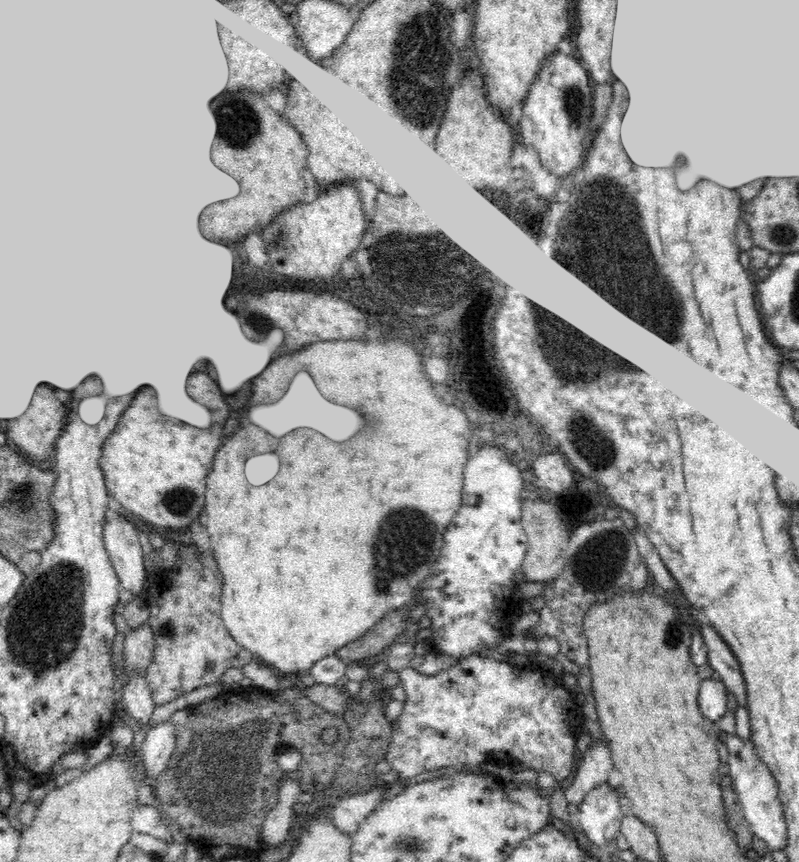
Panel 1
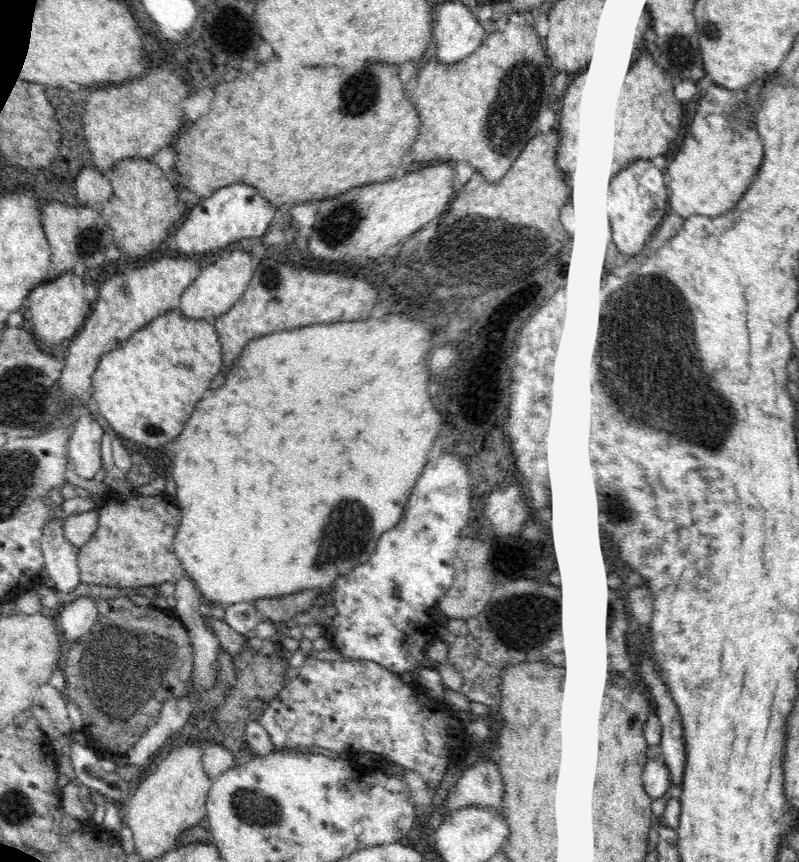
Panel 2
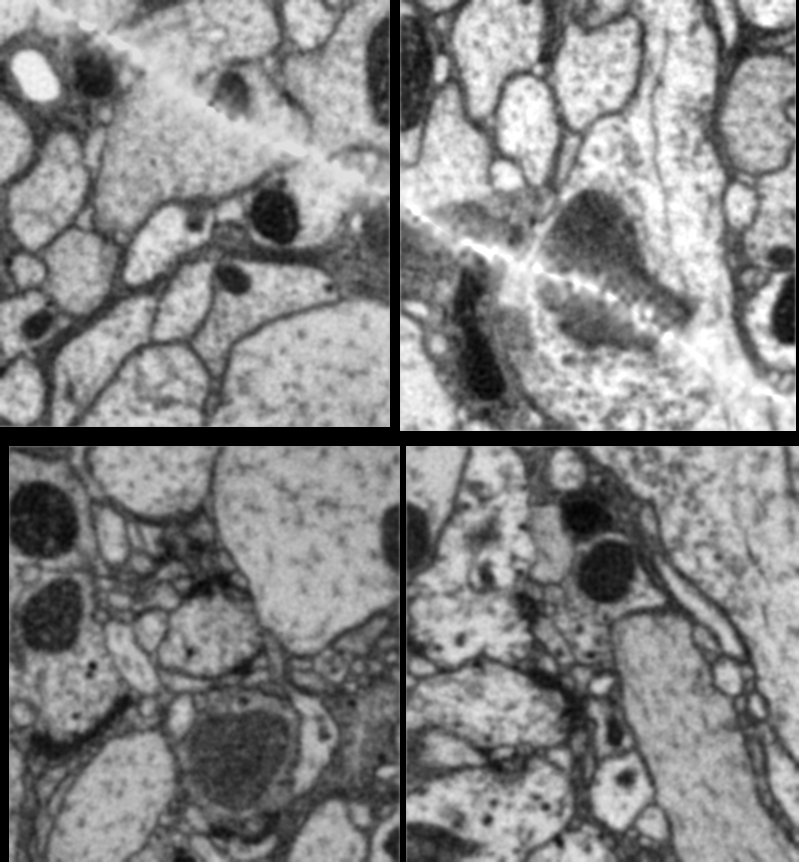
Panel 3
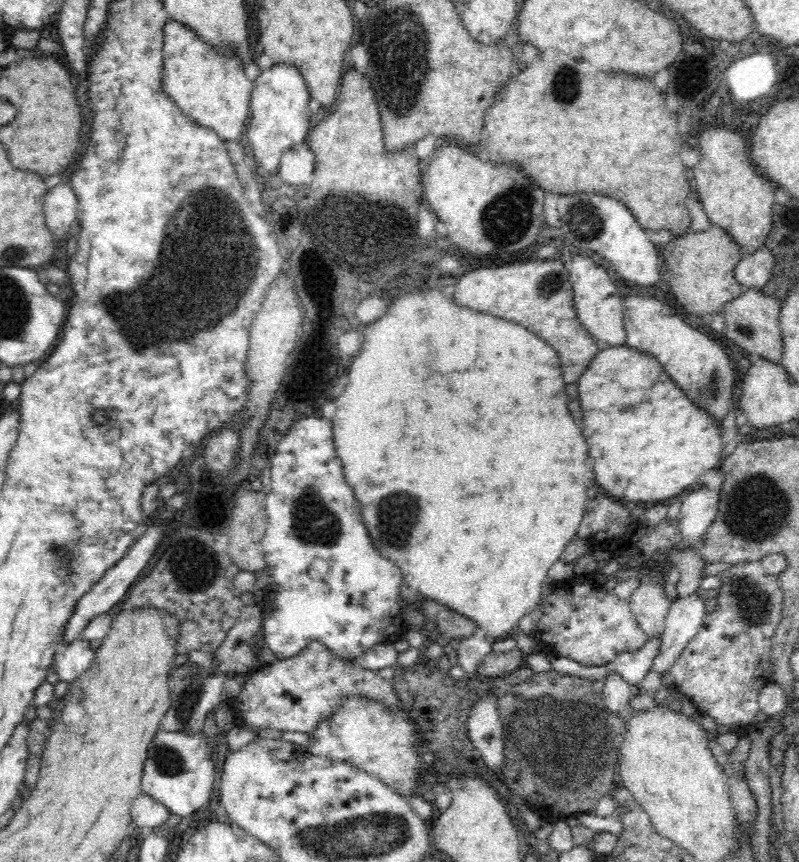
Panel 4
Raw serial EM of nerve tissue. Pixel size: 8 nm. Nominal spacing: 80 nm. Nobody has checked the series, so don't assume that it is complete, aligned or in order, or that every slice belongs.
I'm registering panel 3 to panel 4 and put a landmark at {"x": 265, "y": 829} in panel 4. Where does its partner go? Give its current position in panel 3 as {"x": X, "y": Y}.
{"x": 533, "y": 840}

